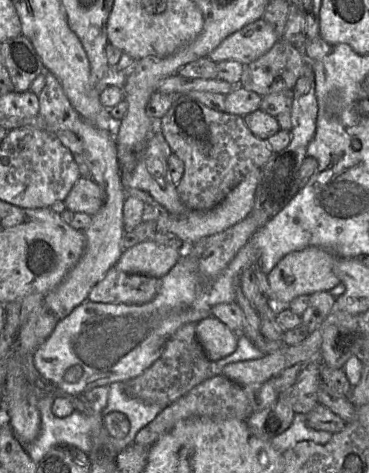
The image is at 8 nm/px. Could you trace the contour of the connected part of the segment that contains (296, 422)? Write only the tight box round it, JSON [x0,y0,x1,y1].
[271,413,333,454]

